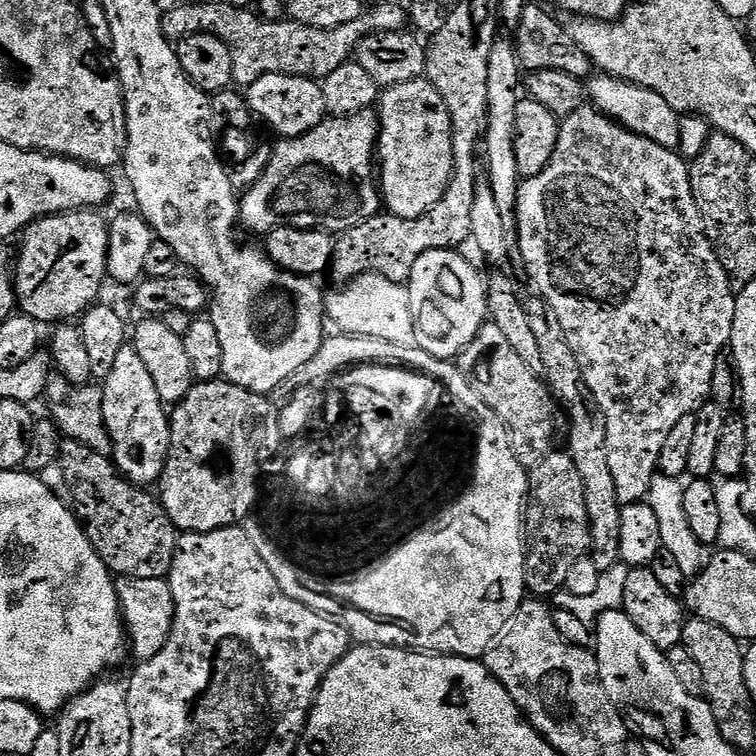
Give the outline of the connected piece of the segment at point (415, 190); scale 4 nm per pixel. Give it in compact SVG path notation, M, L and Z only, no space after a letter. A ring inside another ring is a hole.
M426 78L402 82L379 93L378 164L384 204L398 218L418 218L426 214L446 194L456 162L452 123L442 94Z

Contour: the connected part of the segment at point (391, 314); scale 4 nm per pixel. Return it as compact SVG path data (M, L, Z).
M368 273L325 295L325 315L349 336L382 338L395 345L415 347L413 316L410 314L409 292L405 285L390 282L381 275Z

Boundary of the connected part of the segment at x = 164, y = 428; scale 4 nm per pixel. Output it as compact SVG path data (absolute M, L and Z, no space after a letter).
M132 346L118 350L114 366L103 377L100 413L110 441L111 459L117 472L137 486L152 486L159 481L168 460L170 412L160 400L154 379Z

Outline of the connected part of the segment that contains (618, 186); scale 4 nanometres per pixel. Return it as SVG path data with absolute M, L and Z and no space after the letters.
M585 106L560 120L558 146L546 170L542 170L542 174L537 176L527 177L521 183L516 199L515 220L520 227L520 252L533 282L536 283L535 291L547 302L550 310L558 314L558 322L562 322L562 330L566 333L566 342L570 342L570 350L574 350L574 358L578 358L582 378L604 419L606 462L610 462L610 478L614 478L614 490L621 505L641 503L648 495L650 482L658 475L662 446L666 446L670 430L674 430L674 426L678 426L682 418L699 412L711 397L714 366L722 359L723 352L720 351L729 347L734 326L737 297L734 281L722 266L720 256L704 228L704 219L694 198L689 161L677 149L658 146L658 142L650 142L650 138L634 134L603 112Z

